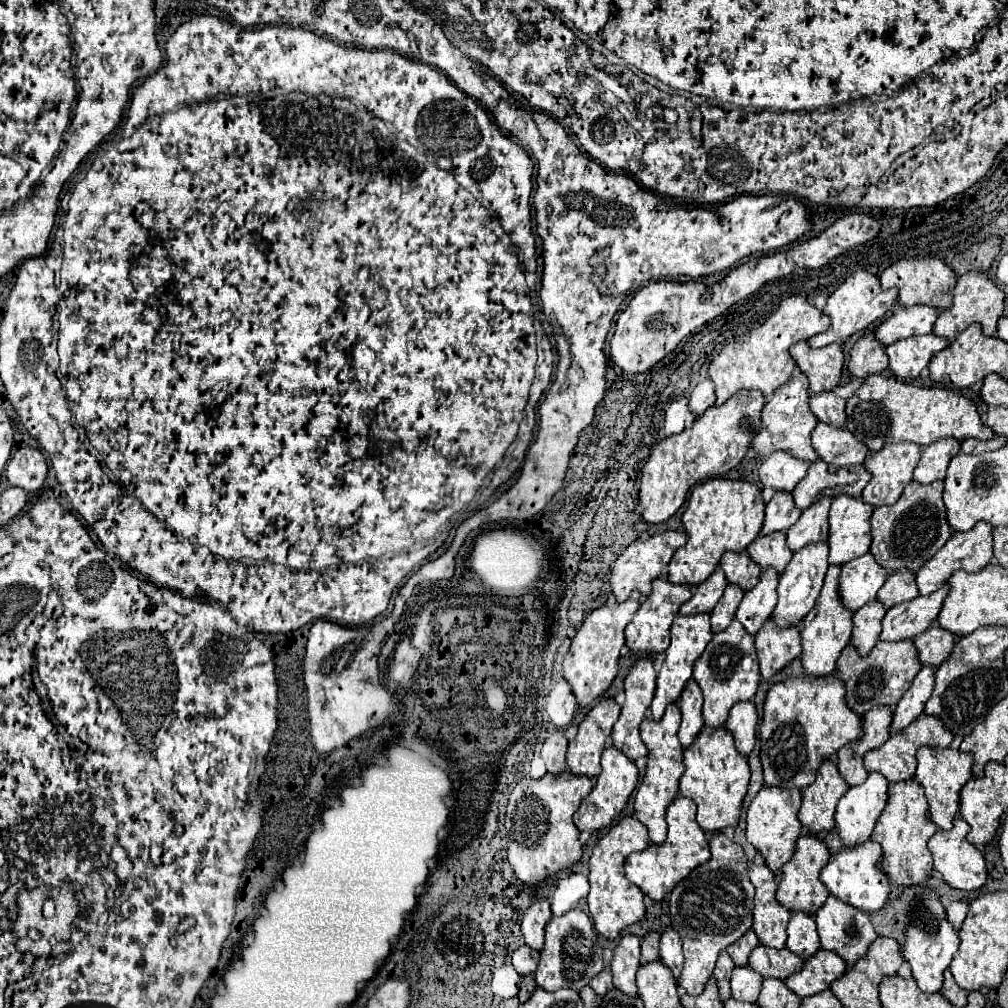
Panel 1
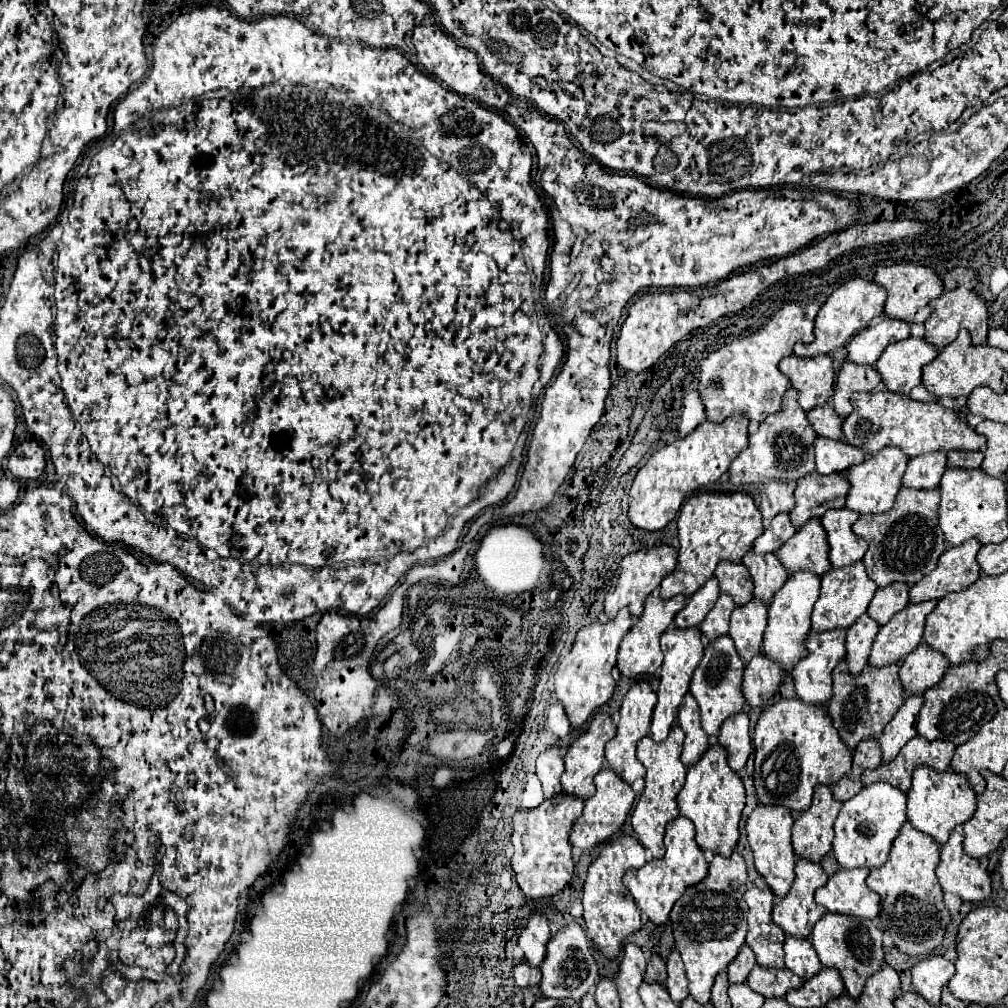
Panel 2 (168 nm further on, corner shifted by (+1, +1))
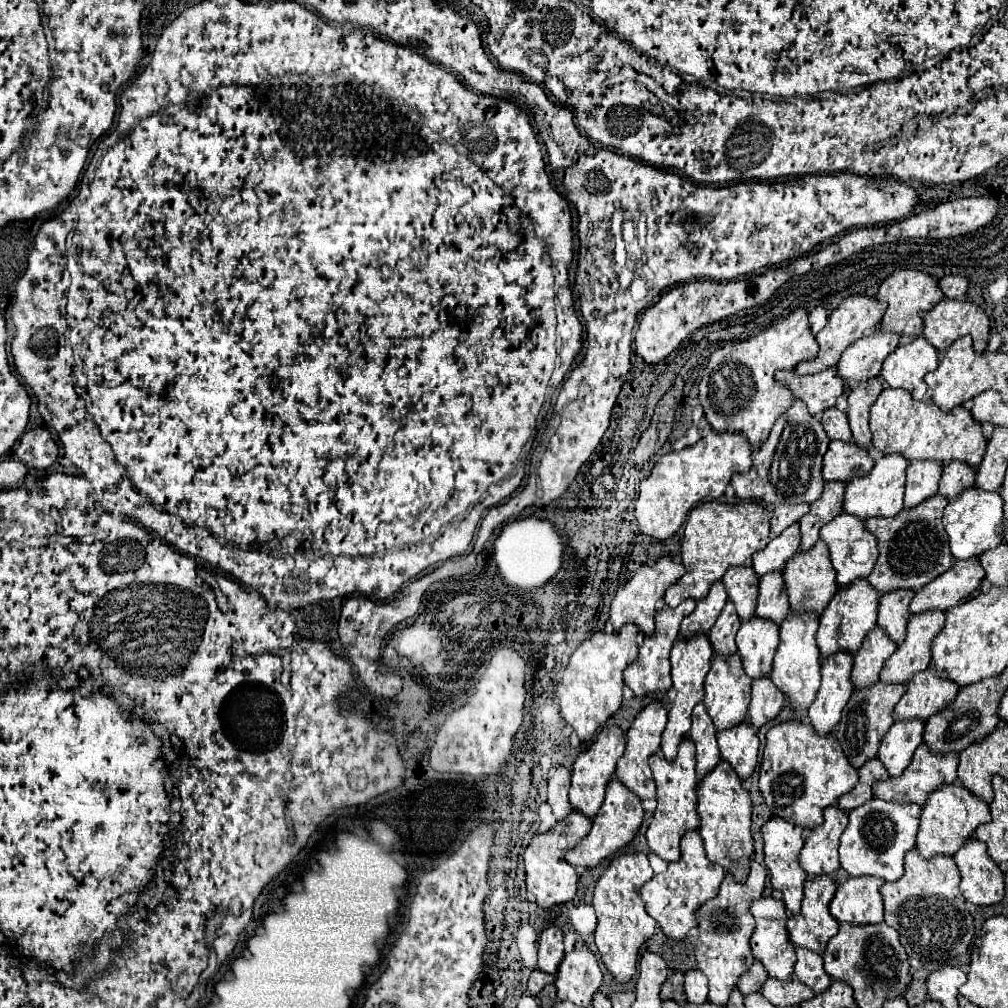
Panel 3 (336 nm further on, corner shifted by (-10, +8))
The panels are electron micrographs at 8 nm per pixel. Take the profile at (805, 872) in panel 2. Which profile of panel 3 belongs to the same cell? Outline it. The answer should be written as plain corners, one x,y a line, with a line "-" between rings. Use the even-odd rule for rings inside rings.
818,875
804,885
800,915
788,917
788,935
794,947
804,947
814,953
826,951
826,943
838,933
838,923
828,911
836,883
830,875

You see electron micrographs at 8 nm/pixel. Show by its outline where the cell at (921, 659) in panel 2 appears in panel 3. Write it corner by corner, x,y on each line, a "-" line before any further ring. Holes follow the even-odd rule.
926,669
906,685
904,697
894,707
894,723
920,719
928,721
938,711
946,709
954,695
958,695
958,687
950,681
940,679
932,669

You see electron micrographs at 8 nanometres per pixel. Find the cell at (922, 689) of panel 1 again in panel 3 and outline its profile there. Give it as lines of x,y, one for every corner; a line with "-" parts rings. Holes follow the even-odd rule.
914,719
908,723
894,723
884,735
878,749
878,759
882,761
890,777
902,775
902,771
910,765
916,747
922,743
922,733
924,723

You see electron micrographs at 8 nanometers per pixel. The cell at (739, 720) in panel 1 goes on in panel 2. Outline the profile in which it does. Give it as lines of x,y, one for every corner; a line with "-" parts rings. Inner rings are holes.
739,712
731,718
727,718
721,726
721,732
719,732
719,744
727,748
729,756
729,766
739,772
749,754
751,754
751,736
749,736
749,718
745,712

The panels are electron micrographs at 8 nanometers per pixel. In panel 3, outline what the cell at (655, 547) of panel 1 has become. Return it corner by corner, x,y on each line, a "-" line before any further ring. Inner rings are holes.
658,559
658,561
650,563
650,565
642,565
640,569
636,569
634,577
624,587
618,589
618,593
614,595
614,599
610,603
608,621
614,625
614,631
620,631
620,627
624,627
626,623
634,623
644,637
650,637
654,633
656,603
664,597
664,591
670,585
674,585
684,573
686,573
684,565
676,563
672,559

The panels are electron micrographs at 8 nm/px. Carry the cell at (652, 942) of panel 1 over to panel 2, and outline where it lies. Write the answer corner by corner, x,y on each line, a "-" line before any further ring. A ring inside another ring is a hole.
653,954
647,962
647,972
645,972
645,982
665,982
667,972
665,972
665,962
659,954

